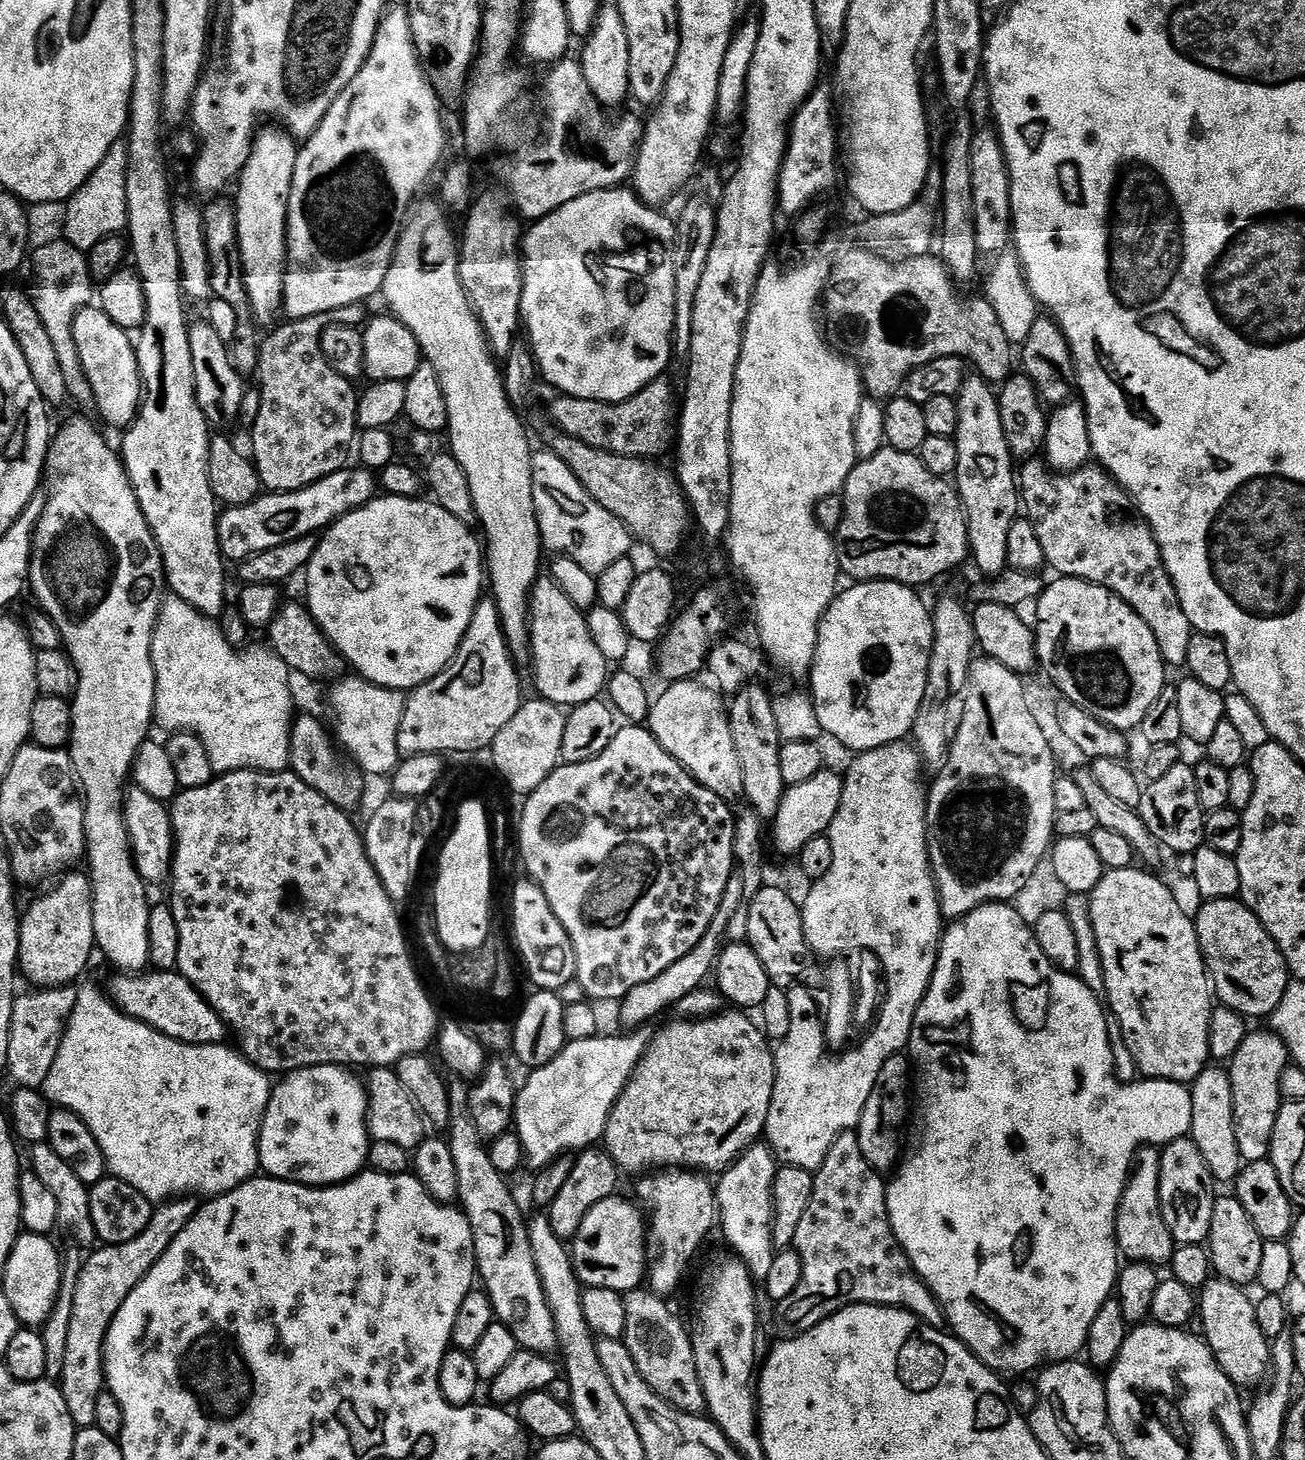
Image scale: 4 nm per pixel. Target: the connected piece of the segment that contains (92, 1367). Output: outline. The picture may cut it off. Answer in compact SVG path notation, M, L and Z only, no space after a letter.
M173 1198L161 1203L148 1220L146 1230L138 1238L121 1244L100 1246L91 1253L92 1257L84 1264L84 1269L76 1276L76 1288L71 1289L74 1310L70 1314L70 1335L66 1337L66 1362L58 1383L66 1398L66 1410L74 1418L77 1428L90 1428L95 1425L94 1406L98 1394L105 1391L104 1379L104 1339L113 1317L130 1298L132 1291L146 1278L146 1274L162 1258L162 1254L178 1238L178 1234L194 1218L198 1207L192 1198Z

